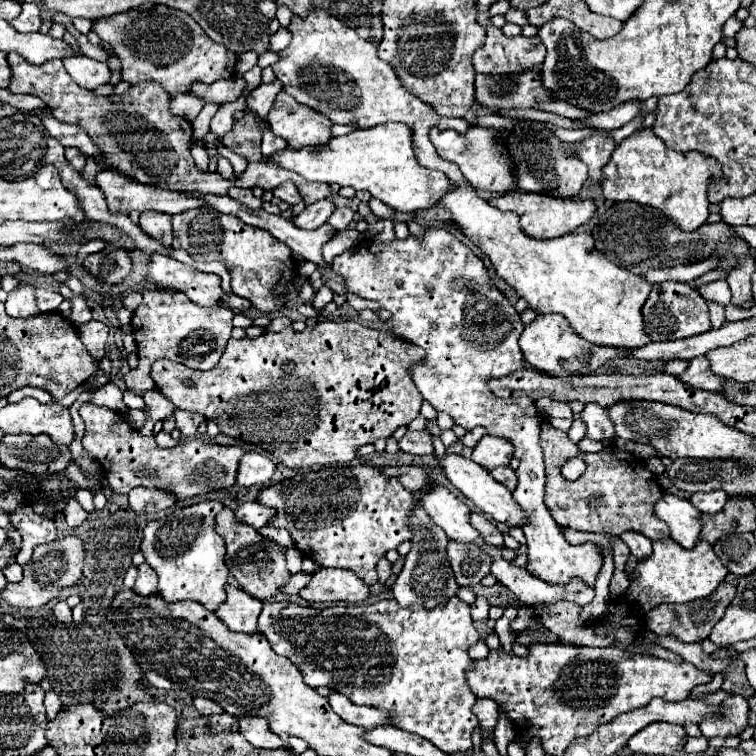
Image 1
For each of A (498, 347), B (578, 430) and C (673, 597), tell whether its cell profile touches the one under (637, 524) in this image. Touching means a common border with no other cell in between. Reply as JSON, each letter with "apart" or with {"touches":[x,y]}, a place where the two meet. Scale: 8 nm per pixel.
{"A":{"touches":[544,478]},"B":{"touches":[571,439]},"C":{"touches":[661,540]}}

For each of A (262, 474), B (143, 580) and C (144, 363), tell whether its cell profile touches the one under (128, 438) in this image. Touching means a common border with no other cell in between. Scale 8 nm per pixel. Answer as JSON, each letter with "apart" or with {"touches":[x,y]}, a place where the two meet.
{"A":{"touches":[237,468]},"B":"apart","C":"apart"}

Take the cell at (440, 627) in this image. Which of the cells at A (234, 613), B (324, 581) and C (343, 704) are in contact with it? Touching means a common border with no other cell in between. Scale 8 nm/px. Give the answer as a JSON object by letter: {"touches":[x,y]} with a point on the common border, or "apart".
{"A":{"touches":[258,617]},"B":{"touches":[350,603]},"C":{"touches":[363,704]}}

